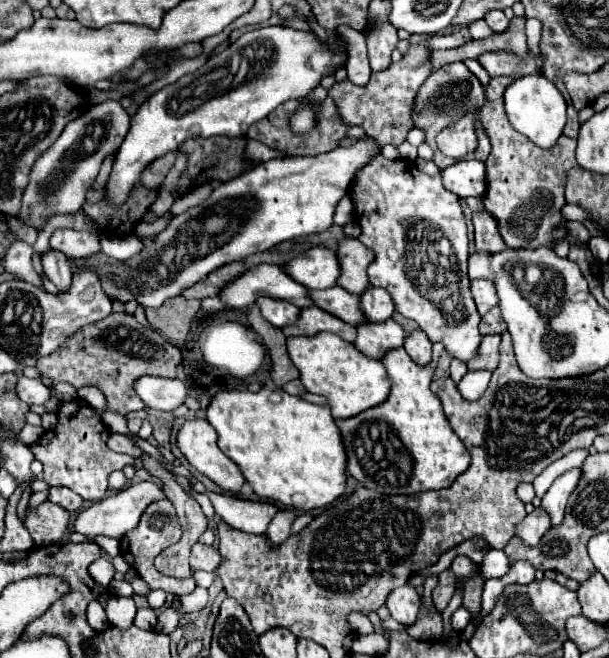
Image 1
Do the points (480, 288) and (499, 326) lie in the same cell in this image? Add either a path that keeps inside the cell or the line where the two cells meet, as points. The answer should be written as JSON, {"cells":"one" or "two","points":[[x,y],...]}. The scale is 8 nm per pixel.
{"cells":"two","points":[[481,317],[483,317],[483,315],[486,315],[493,307],[498,306]]}

